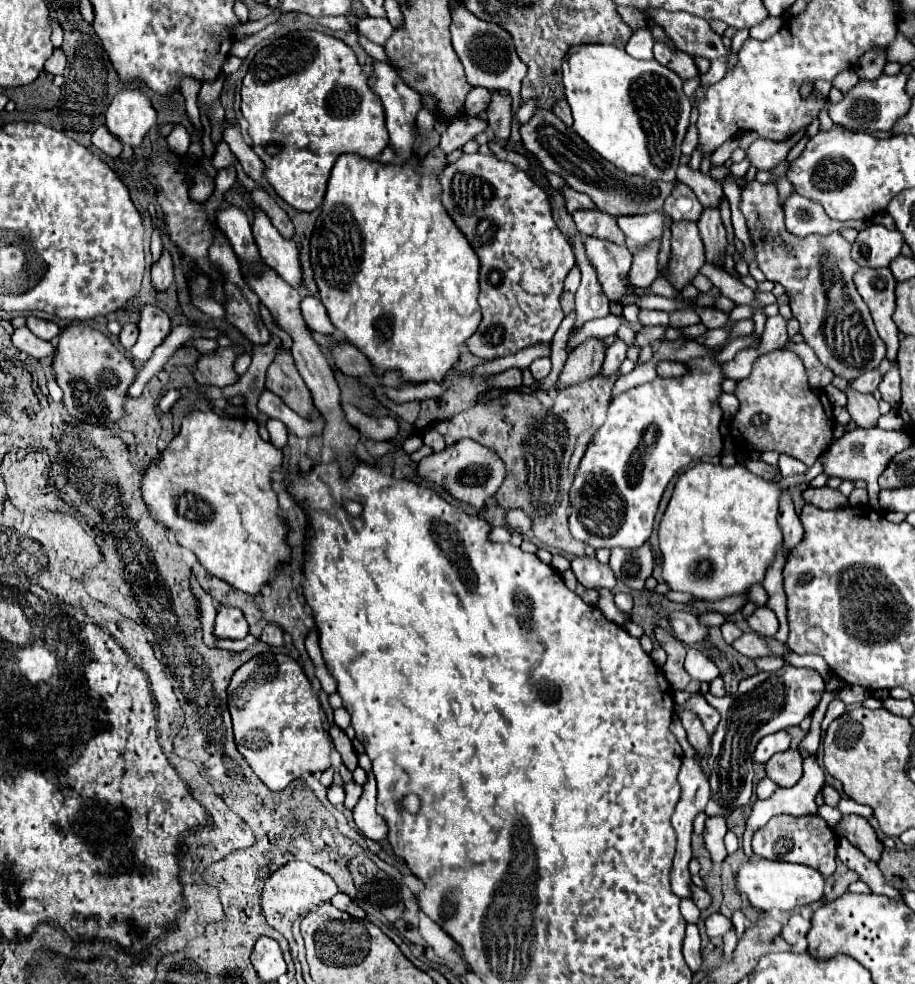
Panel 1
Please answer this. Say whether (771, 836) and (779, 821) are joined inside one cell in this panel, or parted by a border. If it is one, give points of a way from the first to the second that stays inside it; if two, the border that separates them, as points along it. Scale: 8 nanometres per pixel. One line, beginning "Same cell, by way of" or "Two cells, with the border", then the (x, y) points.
Same cell, by way of (775, 830)

